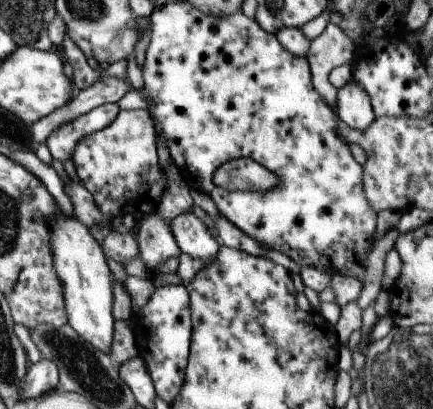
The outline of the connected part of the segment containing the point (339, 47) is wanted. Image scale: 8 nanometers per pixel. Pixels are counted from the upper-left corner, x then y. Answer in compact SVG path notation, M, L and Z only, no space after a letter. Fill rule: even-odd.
M328 24L315 39L309 42L305 59L308 61L313 89L334 111L336 89L329 83L328 73L335 67L350 64L354 43L337 24Z

